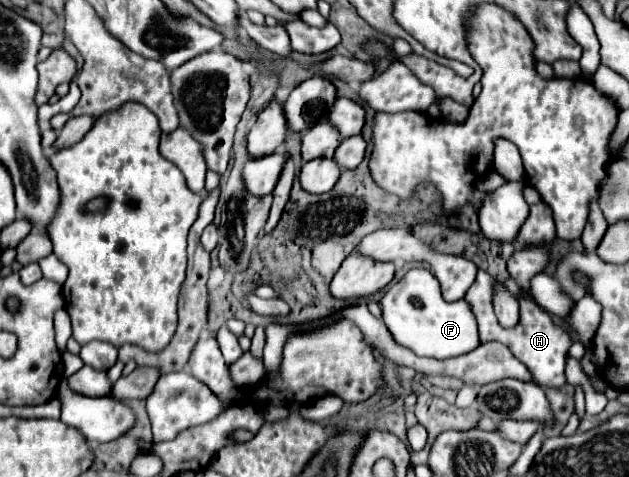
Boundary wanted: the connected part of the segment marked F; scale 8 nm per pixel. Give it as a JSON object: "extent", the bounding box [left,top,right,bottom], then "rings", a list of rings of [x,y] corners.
{"extent":[381,268,481,360],"rings":[[[413,268],[397,284],[393,284],[381,298],[381,308],[383,322],[387,324],[393,338],[419,356],[441,360],[467,354],[481,344],[475,314],[467,300],[445,302],[437,278],[425,268]]]}

